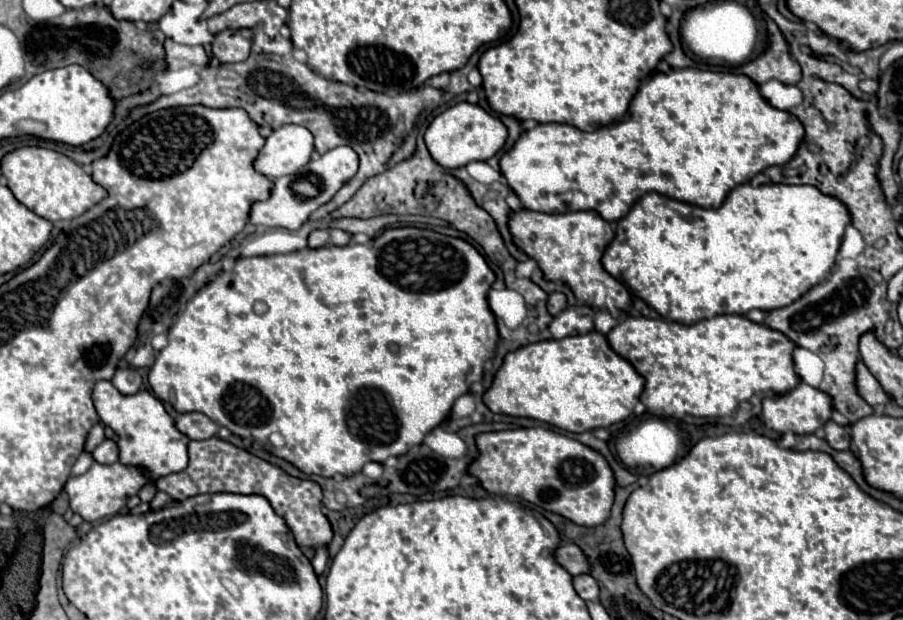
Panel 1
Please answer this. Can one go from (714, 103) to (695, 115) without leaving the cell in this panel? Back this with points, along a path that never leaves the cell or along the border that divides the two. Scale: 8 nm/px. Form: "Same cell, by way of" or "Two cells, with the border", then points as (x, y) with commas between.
Same cell, by way of (698, 103)

